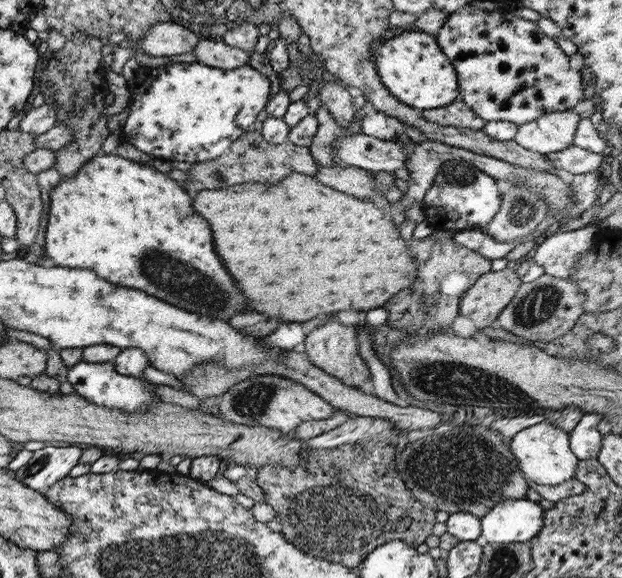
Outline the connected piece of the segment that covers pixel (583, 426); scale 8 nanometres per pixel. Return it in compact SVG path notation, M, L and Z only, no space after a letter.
M584 414L568 433L568 445L571 453L577 460L596 459L600 450L602 434L597 431L597 423L602 418L601 415Z

